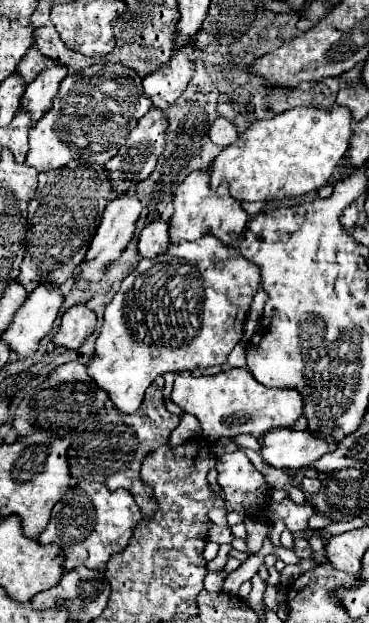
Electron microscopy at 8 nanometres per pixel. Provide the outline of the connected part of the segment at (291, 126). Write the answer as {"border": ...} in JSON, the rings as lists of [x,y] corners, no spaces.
{"border":[[[315,105],[295,107],[271,119],[253,121],[253,125],[243,135],[239,135],[239,139],[233,145],[229,145],[217,155],[217,159],[211,165],[213,173],[209,185],[217,189],[221,181],[227,181],[231,187],[231,195],[237,201],[263,201],[269,197],[299,197],[309,191],[315,191],[329,181],[333,169],[347,153],[349,139],[353,135],[351,123],[353,123],[351,111],[341,105],[333,105],[331,109],[321,109]]]}

